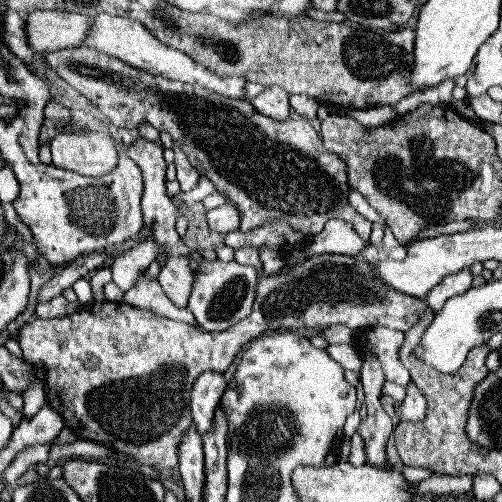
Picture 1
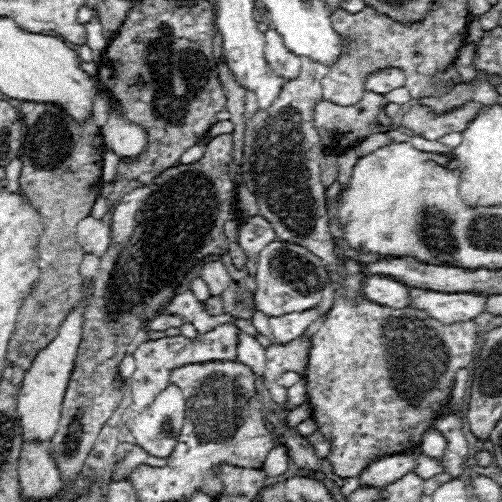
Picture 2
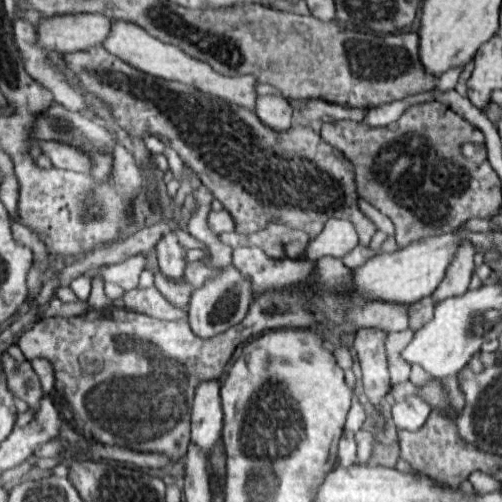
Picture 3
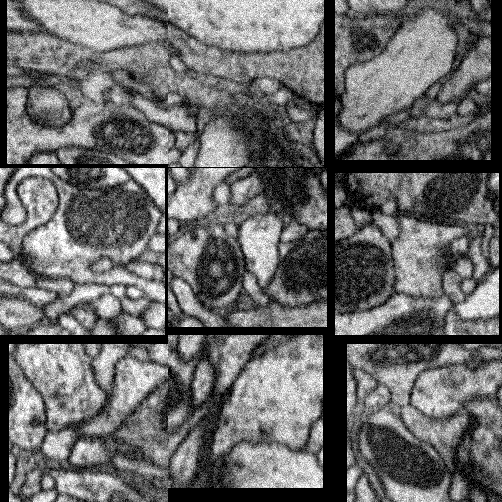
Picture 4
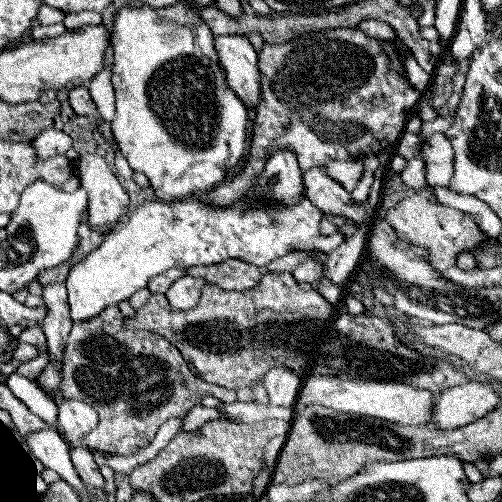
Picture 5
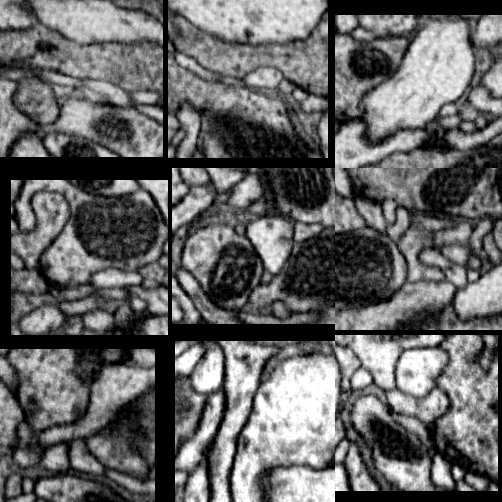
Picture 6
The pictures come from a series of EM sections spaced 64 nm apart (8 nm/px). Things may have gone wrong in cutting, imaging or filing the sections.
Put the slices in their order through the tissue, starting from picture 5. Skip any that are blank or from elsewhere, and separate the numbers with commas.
5, 3, 1, 2, 6, 4

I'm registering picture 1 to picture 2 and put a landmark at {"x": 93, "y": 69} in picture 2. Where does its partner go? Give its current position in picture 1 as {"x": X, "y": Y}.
{"x": 440, "y": 101}

